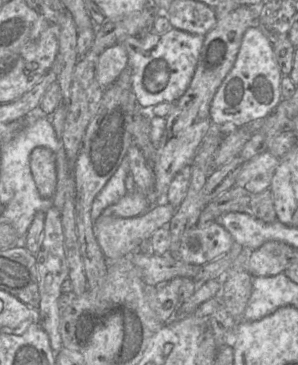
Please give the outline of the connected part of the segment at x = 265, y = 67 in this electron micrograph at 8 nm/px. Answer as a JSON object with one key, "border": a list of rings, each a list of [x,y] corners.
{"border":[[[259,27],[248,28],[232,69],[212,99],[210,105],[212,123],[222,129],[229,129],[246,126],[252,121],[264,120],[281,102],[282,76],[274,56],[273,44]]]}

